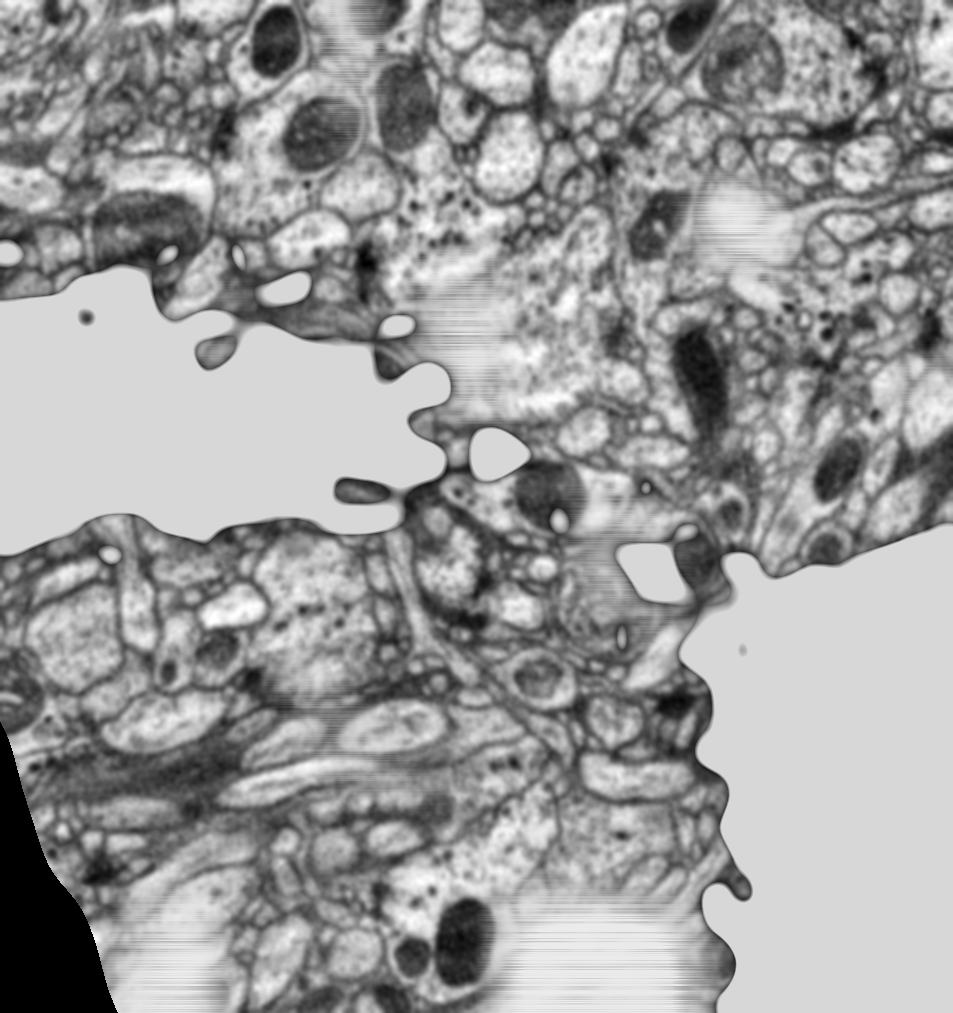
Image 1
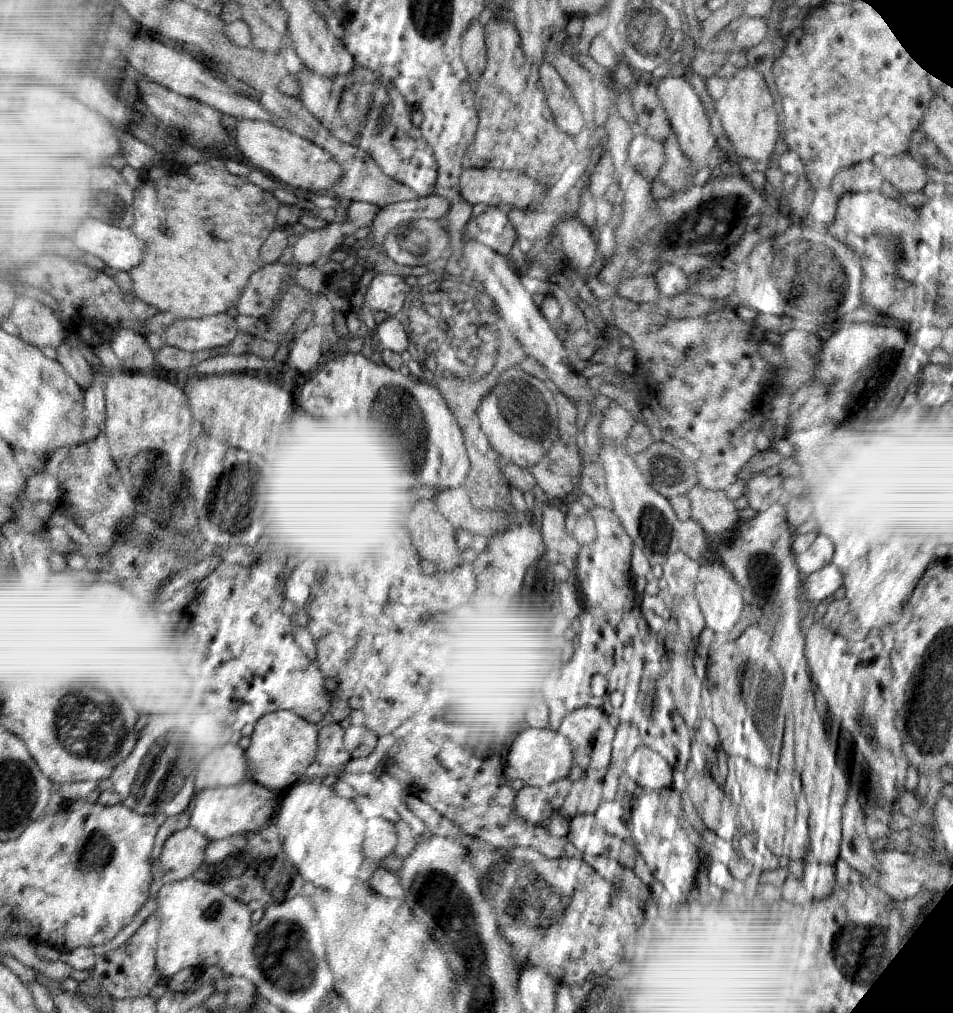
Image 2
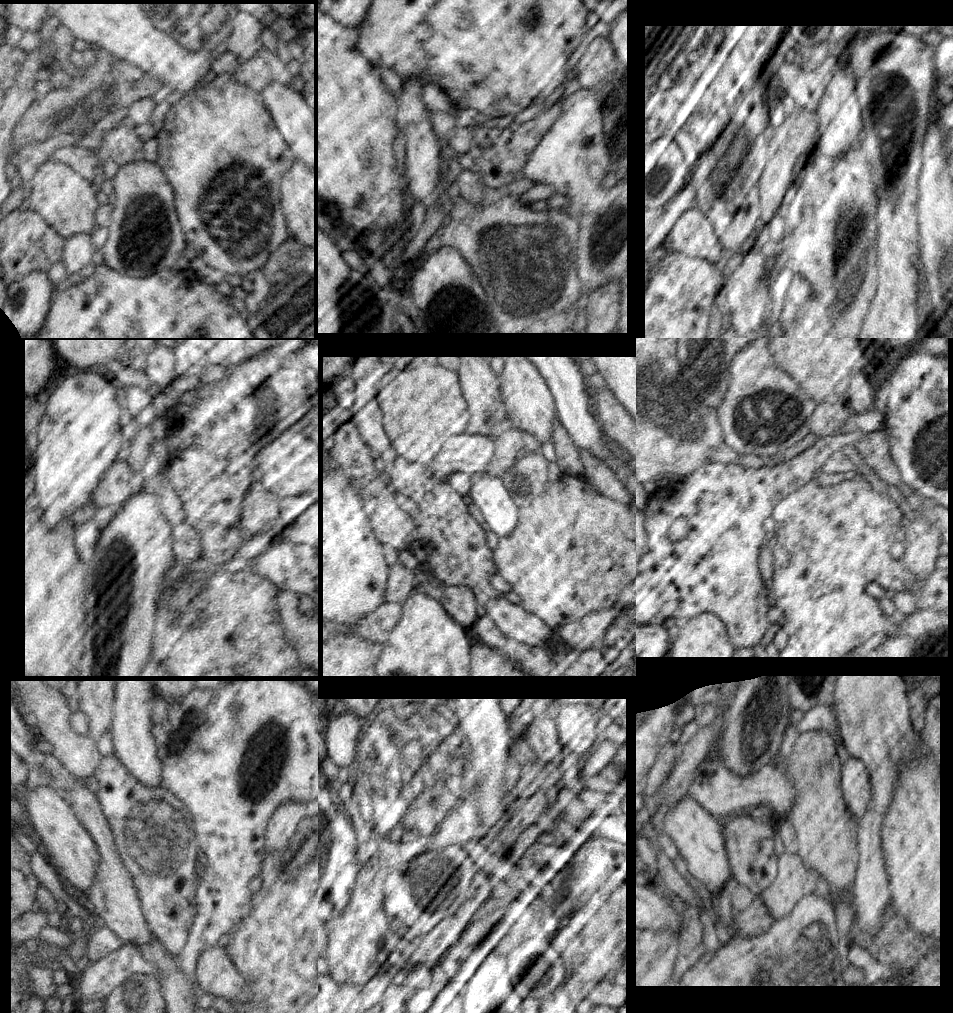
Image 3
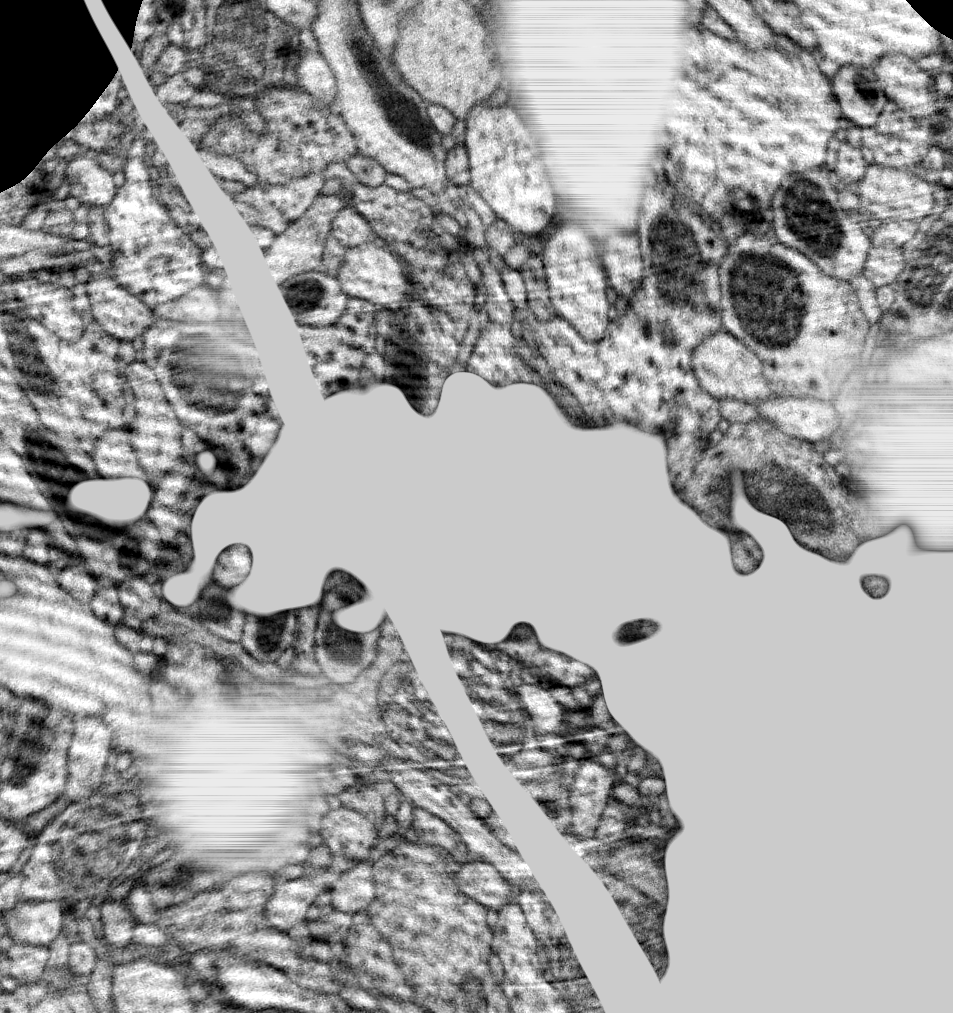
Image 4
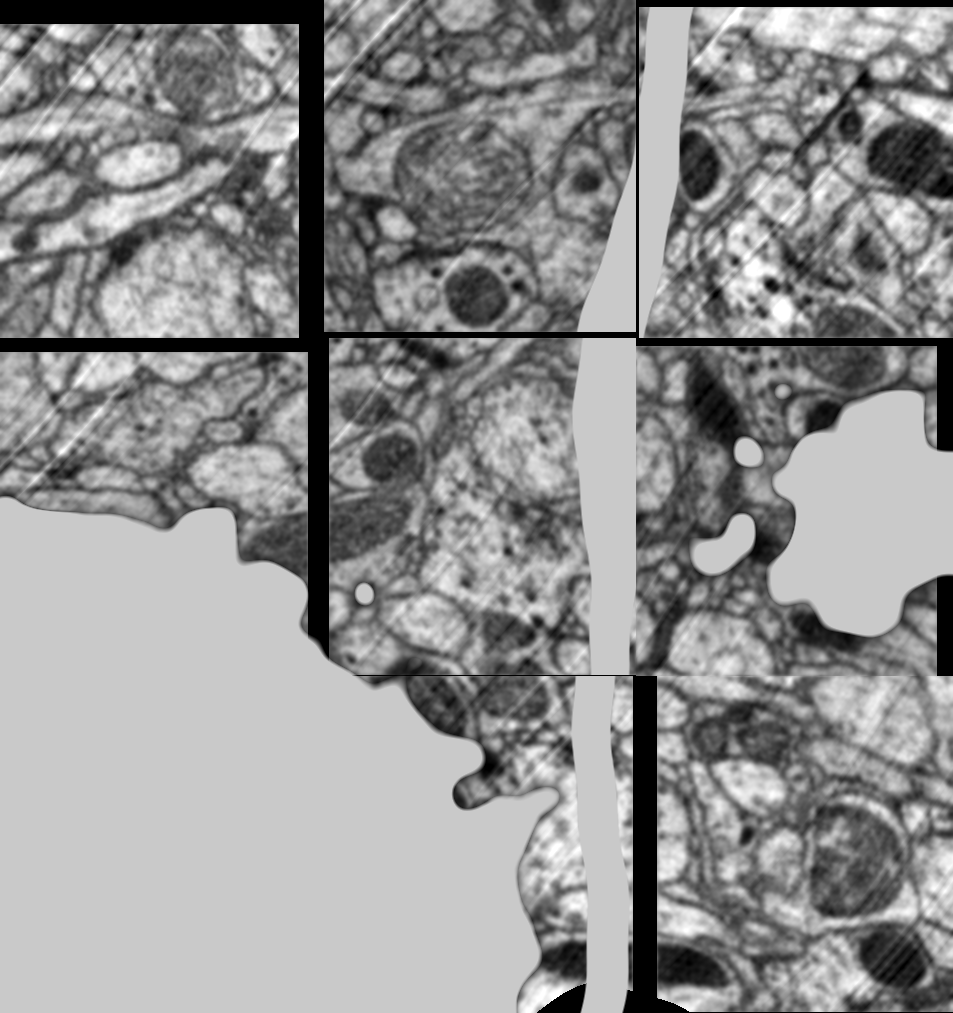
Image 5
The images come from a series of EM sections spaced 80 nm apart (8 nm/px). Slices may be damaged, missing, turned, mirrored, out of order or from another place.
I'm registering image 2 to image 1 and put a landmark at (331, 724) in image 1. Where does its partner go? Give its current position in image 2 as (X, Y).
(239, 151)

